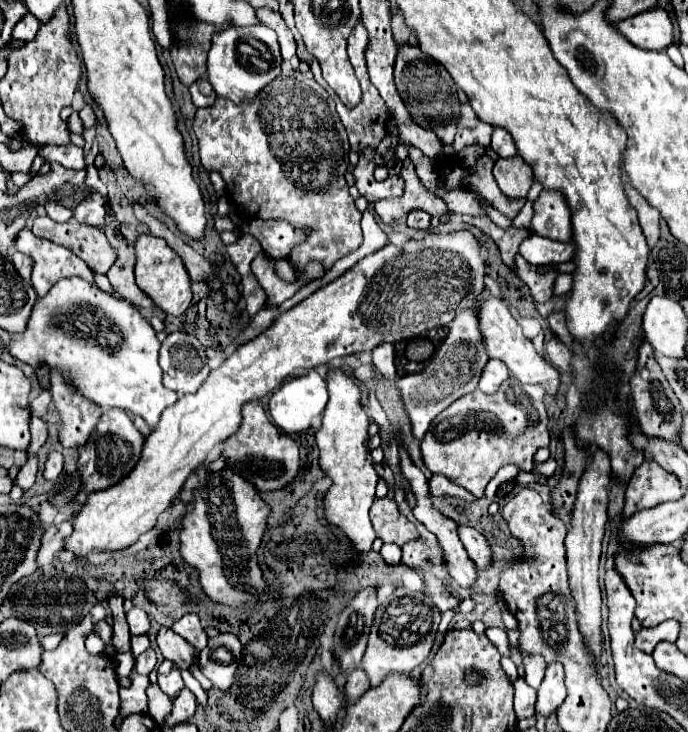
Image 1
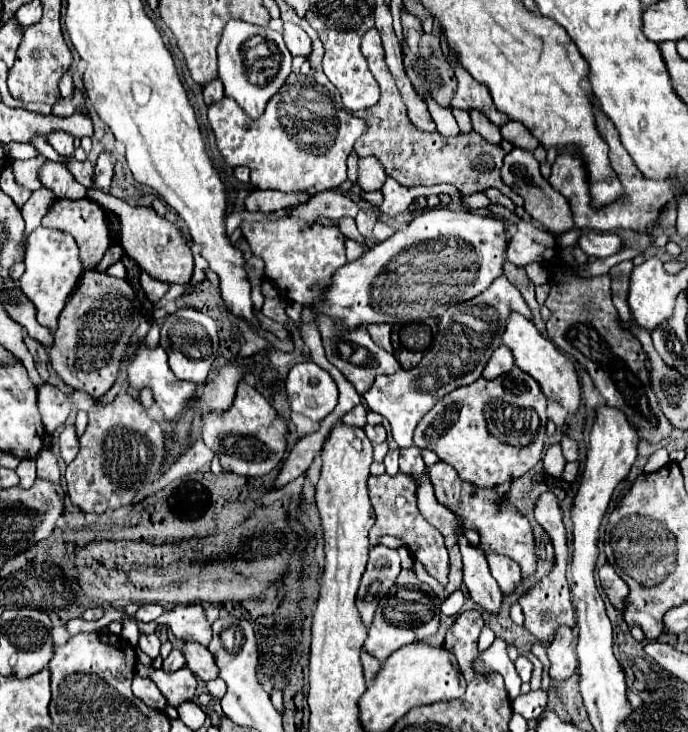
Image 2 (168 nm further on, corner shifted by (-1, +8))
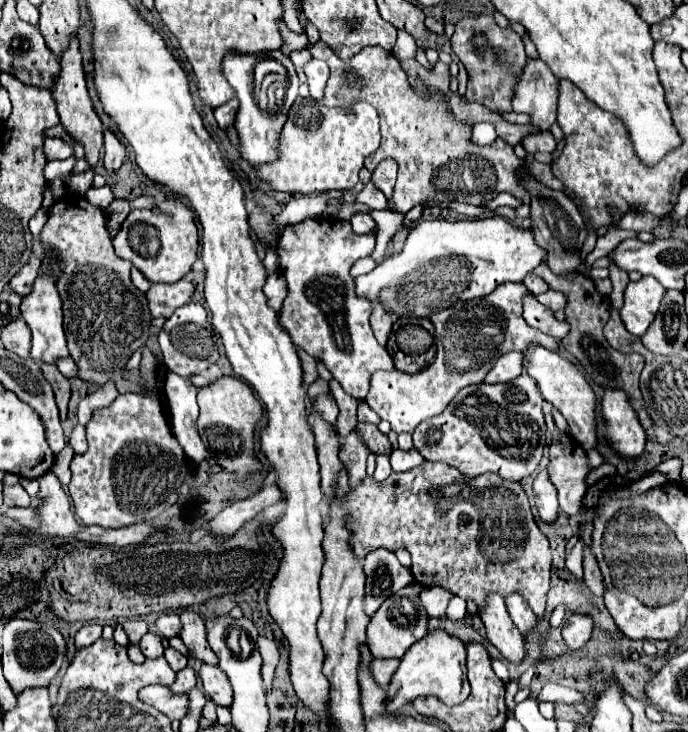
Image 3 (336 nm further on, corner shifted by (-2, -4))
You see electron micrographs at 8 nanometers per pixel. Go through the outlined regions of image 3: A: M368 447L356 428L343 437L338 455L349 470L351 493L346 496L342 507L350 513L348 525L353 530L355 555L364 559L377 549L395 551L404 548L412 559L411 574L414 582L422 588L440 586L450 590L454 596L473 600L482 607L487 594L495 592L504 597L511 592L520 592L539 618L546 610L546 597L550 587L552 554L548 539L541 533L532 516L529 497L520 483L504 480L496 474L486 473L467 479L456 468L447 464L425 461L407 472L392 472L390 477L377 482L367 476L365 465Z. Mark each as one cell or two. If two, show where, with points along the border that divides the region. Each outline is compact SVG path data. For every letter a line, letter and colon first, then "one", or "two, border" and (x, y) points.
A: one

